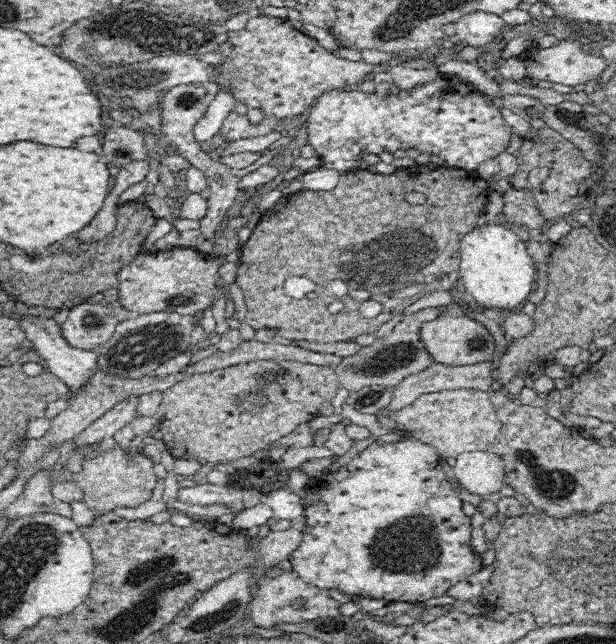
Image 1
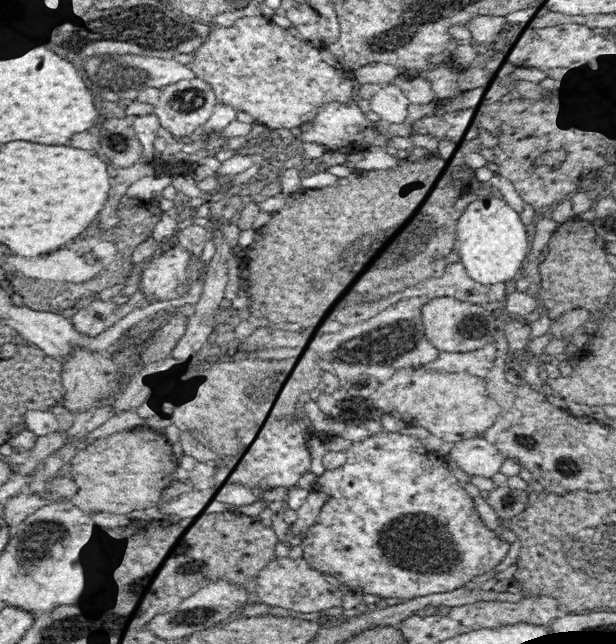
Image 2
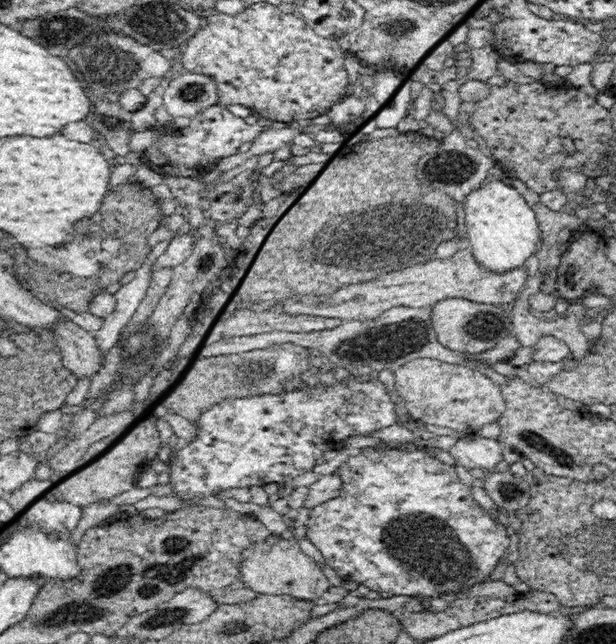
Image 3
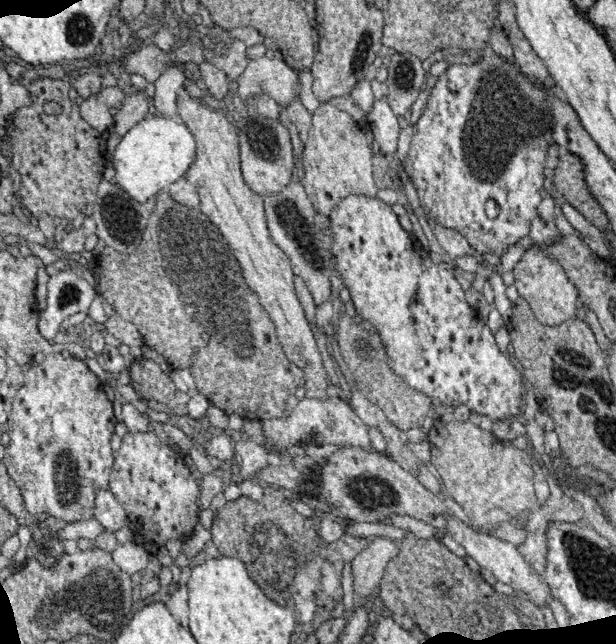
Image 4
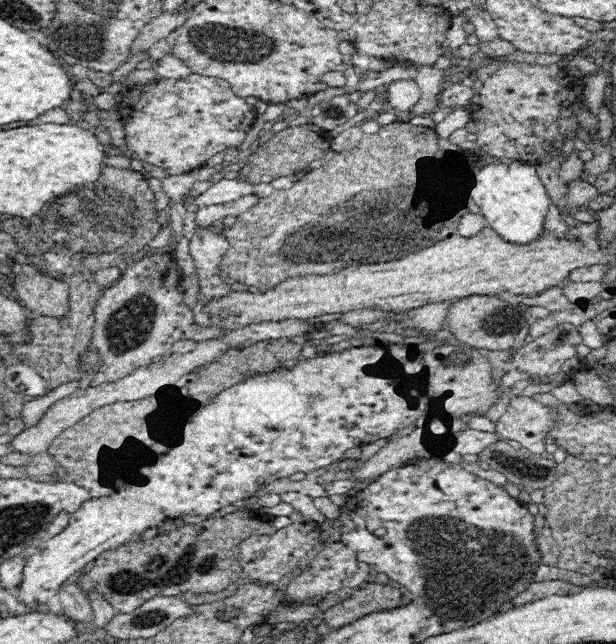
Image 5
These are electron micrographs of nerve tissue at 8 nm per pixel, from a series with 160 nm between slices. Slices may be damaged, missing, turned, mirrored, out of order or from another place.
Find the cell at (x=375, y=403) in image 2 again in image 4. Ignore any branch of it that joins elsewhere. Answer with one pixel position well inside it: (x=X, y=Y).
(x=338, y=156)

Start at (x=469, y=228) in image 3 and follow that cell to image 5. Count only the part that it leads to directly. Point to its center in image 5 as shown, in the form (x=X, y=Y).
(x=513, y=200)

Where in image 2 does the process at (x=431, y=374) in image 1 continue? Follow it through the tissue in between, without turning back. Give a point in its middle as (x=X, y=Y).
(x=479, y=363)

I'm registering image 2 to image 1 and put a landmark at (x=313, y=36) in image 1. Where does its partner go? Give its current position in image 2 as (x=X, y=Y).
(x=307, y=49)

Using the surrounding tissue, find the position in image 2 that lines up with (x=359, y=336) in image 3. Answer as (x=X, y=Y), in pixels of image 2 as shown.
(x=357, y=330)

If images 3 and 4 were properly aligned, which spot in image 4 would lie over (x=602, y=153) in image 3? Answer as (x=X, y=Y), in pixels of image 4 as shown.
(x=71, y=77)

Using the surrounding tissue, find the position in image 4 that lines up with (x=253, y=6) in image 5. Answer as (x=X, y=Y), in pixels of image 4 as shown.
(x=18, y=459)

